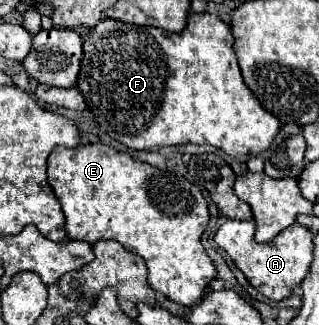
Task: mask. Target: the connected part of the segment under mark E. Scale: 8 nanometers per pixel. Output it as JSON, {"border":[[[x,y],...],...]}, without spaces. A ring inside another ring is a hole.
{"border":[[[83,144],[77,148],[57,146],[47,160],[47,180],[63,206],[65,230],[71,240],[95,244],[99,240],[117,240],[125,250],[139,254],[149,270],[149,286],[183,306],[195,306],[203,296],[209,280],[215,278],[215,266],[201,246],[201,234],[209,222],[207,202],[199,186],[187,182],[181,174],[163,172],[147,162],[133,160],[105,144]]]}

